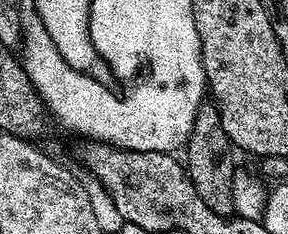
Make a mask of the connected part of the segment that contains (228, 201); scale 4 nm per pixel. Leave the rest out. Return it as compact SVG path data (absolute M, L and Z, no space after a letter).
M205 100L200 103L198 112L194 116L194 128L188 137L186 147L186 169L188 179L194 184L194 192L202 196L206 208L223 218L231 218L234 214L234 196L232 195L232 183L238 173L238 167L232 163L228 153L233 153L234 147L229 142L226 132L222 128L220 109L215 101Z

